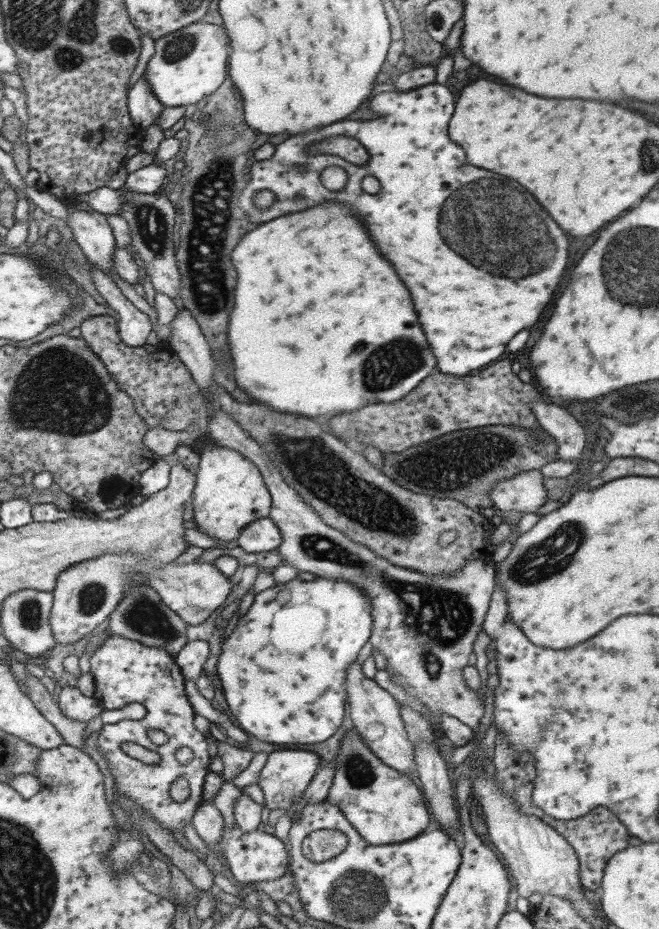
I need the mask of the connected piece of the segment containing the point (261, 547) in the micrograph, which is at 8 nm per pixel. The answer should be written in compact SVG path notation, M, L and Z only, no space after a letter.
M271 517L261 518L241 531L238 546L246 552L269 552L282 541L278 528Z

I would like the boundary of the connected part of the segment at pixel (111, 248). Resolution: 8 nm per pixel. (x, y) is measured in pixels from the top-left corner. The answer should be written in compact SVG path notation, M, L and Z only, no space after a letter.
M78 204L65 205L68 210L68 225L75 235L75 241L82 248L81 253L85 253L91 263L99 266L109 276L109 269L117 274L114 252L119 246L107 215L79 210Z

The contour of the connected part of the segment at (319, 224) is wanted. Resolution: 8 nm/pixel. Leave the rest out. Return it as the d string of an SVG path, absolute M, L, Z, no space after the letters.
M321 204L303 212L293 212L281 216L279 220L271 220L261 224L253 232L249 232L235 248L235 268L239 272L239 288L237 288L237 304L235 312L231 314L231 351L234 380L241 390L251 399L250 402L266 404L277 412L287 412L301 416L323 416L323 414L337 414L358 410L373 403L390 403L409 394L427 375L437 371L435 358L427 350L425 336L419 330L417 316L413 312L411 300L391 266L381 258L379 250L367 240L365 228L359 220L341 204Z

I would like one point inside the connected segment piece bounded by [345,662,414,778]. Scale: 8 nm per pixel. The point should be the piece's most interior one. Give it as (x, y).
(374, 713)

